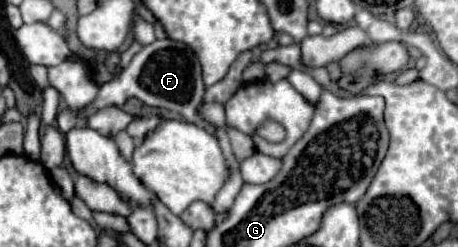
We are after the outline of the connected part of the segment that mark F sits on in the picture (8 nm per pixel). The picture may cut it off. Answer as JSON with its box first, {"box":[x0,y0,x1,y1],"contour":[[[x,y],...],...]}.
{"box":[57,38,211,134],"contour":[[[163,38],[163,40],[155,40],[149,46],[143,46],[143,50],[133,56],[131,64],[119,76],[105,82],[101,86],[93,106],[89,106],[85,112],[71,112],[71,110],[59,112],[57,128],[59,128],[59,132],[65,134],[75,126],[85,126],[85,118],[95,114],[101,108],[107,108],[107,106],[113,106],[113,104],[123,106],[129,98],[139,98],[147,106],[177,112],[187,122],[201,124],[211,132],[211,126],[201,122],[201,116],[197,112],[201,98],[203,98],[203,92],[205,92],[205,86],[203,86],[203,78],[201,78],[201,66],[199,66],[199,60],[195,58],[193,50],[187,44]]]}

